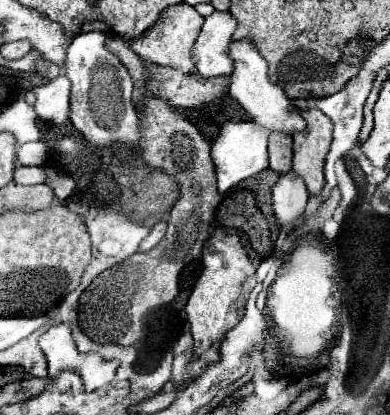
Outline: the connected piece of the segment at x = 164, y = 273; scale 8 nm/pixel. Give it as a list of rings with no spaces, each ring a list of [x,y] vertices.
[[[117,35],[109,37],[109,51],[113,51],[121,59],[121,63],[125,63],[135,81],[135,99],[145,103],[141,117],[141,147],[145,163],[171,175],[179,189],[179,199],[169,213],[167,233],[159,241],[159,245],[147,253],[137,251],[123,263],[117,263],[111,269],[99,273],[79,299],[79,325],[85,335],[97,343],[117,343],[127,347],[141,339],[143,317],[151,309],[171,303],[179,293],[179,273],[187,263],[201,257],[201,249],[209,237],[209,227],[215,219],[221,195],[215,183],[215,167],[209,155],[209,141],[203,139],[203,135],[191,121],[187,121],[177,113],[177,109],[167,105],[167,101],[155,99],[145,91],[145,63],[129,49],[123,39],[117,39]]]

